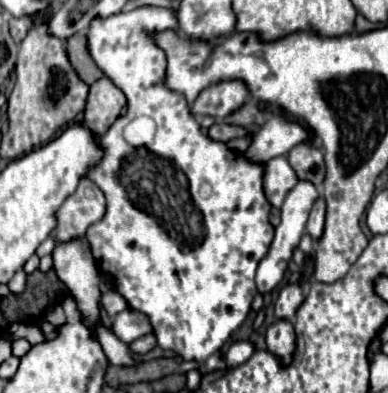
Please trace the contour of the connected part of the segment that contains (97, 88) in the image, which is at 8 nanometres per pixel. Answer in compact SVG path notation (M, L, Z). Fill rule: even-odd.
M102 77L90 85L84 109L84 123L98 137L102 137L108 131L108 127L118 119L124 105L126 105L124 93L108 77Z

